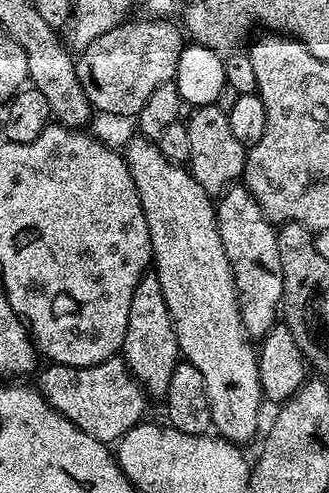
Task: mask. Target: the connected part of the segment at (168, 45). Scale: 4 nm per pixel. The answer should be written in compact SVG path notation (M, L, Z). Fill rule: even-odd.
M124 20L109 32L97 36L89 48L78 51L75 58L77 80L89 96L92 111L116 114L119 118L138 116L145 108L145 100L161 88L161 84L172 81L177 72L179 53L185 45L184 35L171 20L147 20L140 26L130 26Z

